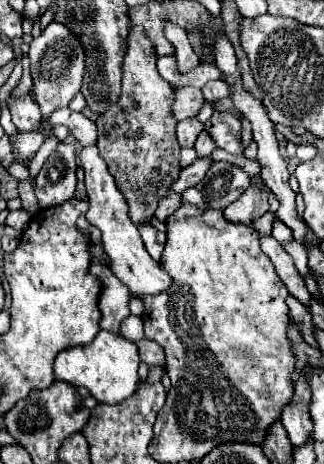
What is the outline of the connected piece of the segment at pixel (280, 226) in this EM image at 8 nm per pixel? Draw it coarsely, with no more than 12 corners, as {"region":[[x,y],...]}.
{"region":[[279,218],[273,220],[273,236],[279,242],[293,238],[291,228],[287,228]]}

